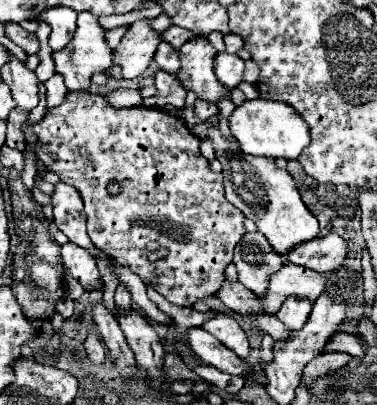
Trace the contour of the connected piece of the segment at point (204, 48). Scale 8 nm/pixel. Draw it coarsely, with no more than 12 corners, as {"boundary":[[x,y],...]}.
{"boundary":[[204,37],[180,47],[174,75],[198,99],[218,103],[228,89],[214,73],[216,49]]}

